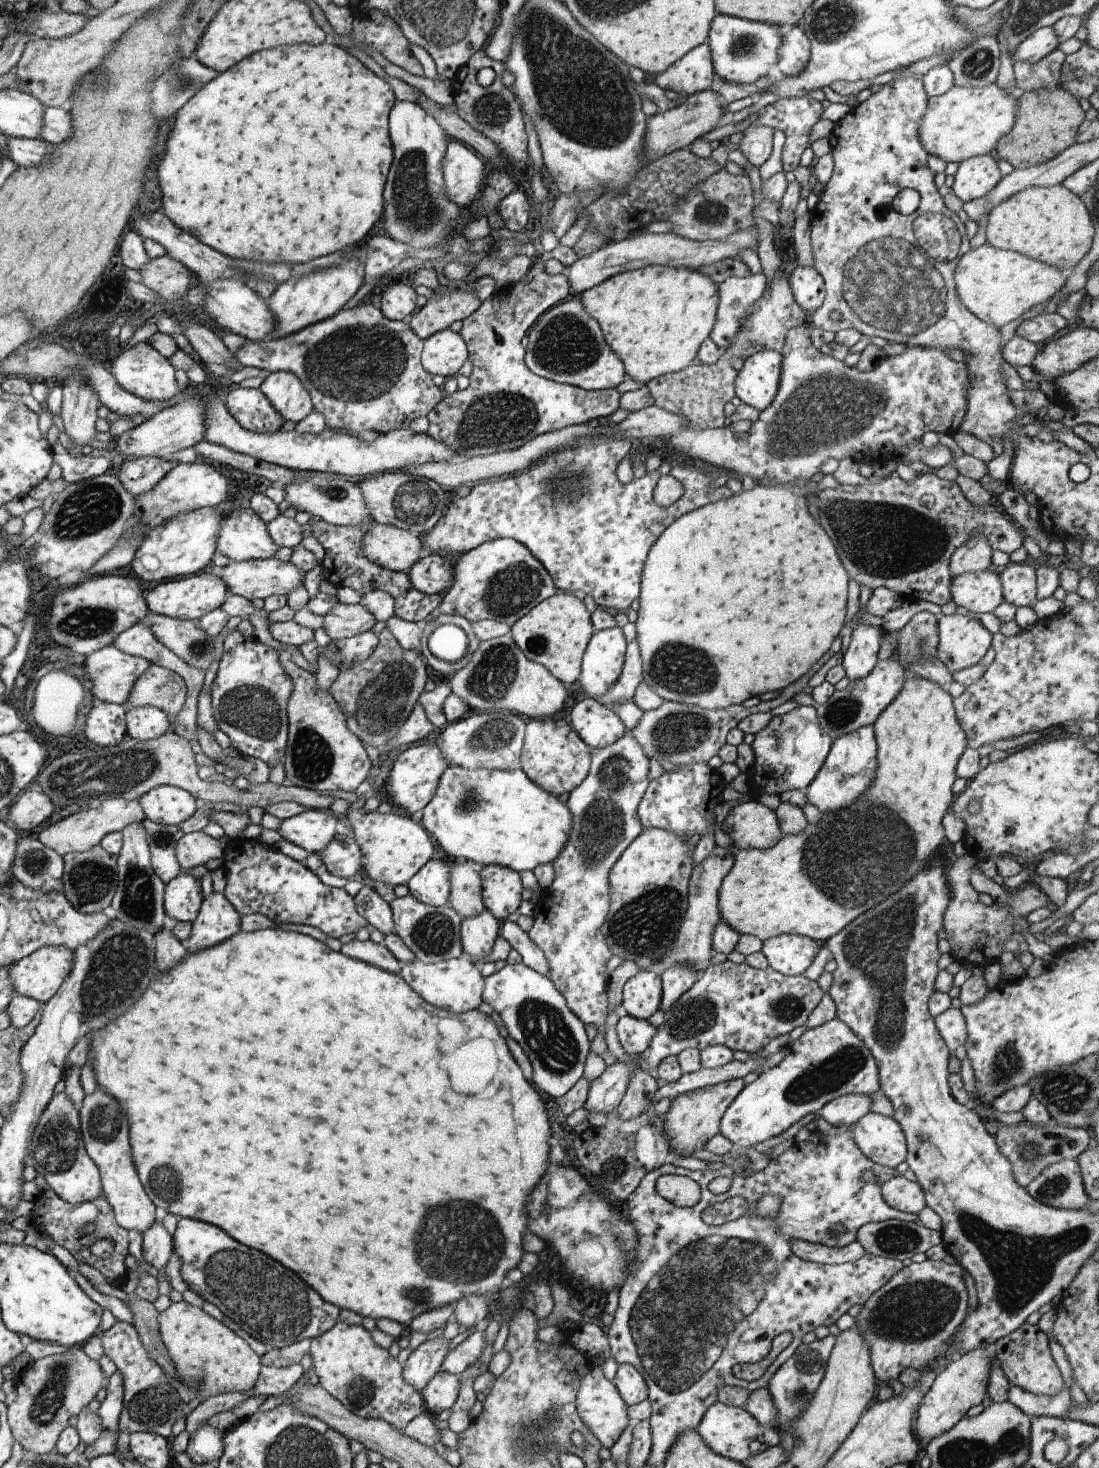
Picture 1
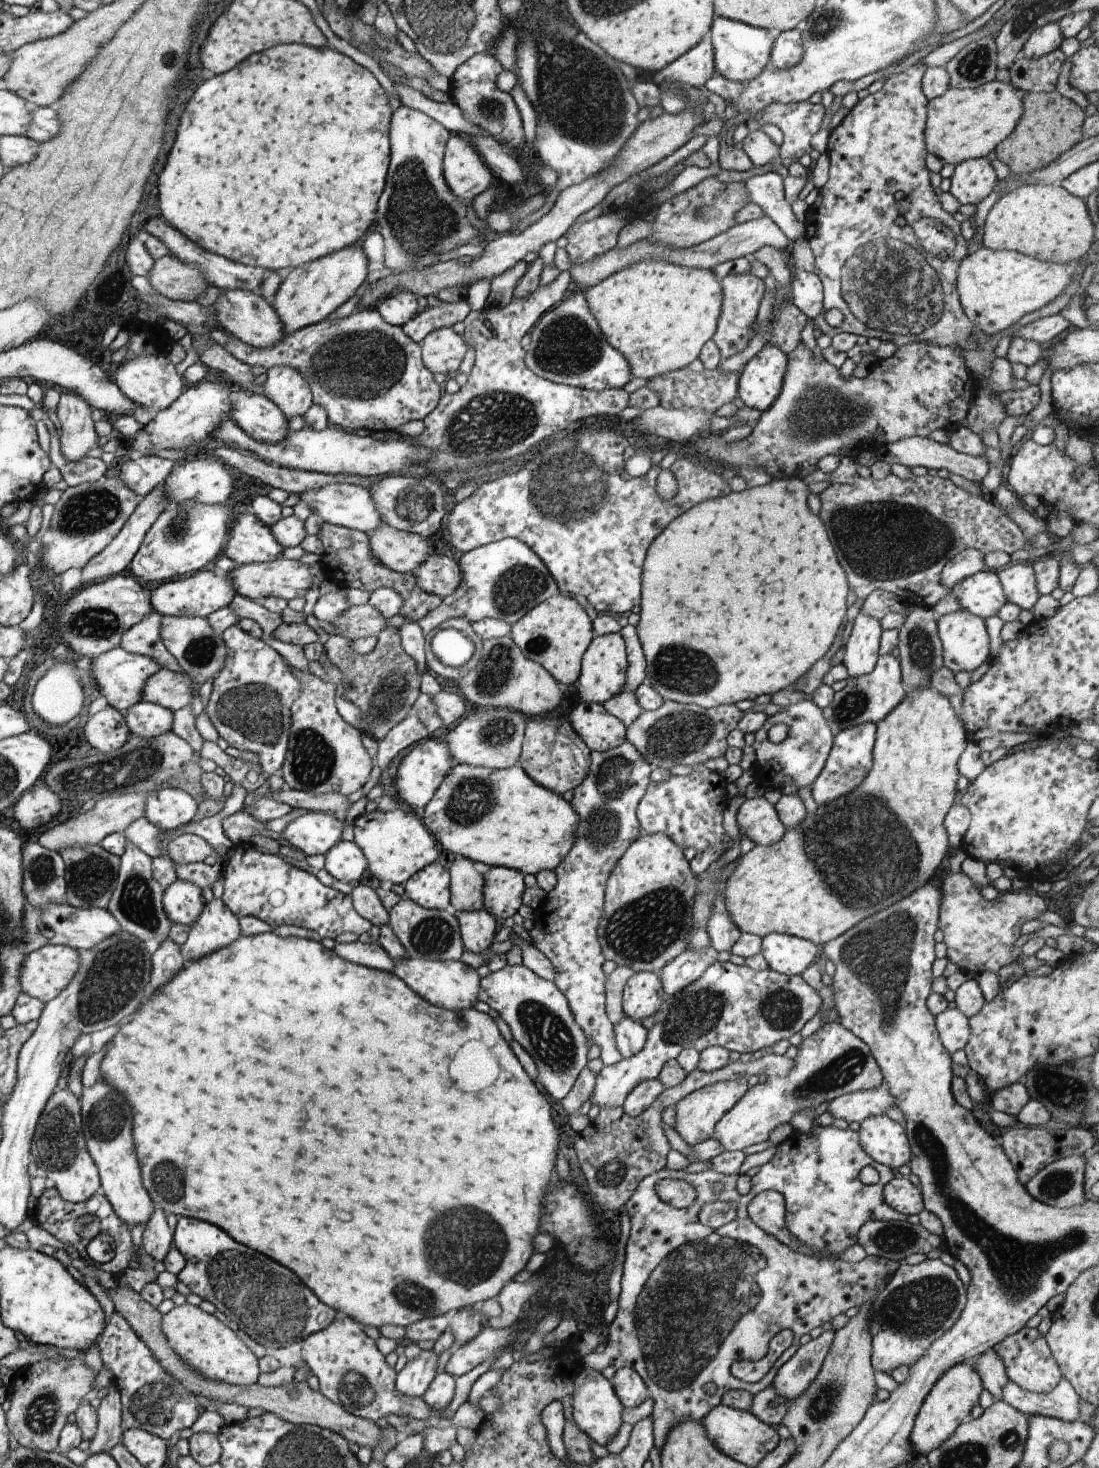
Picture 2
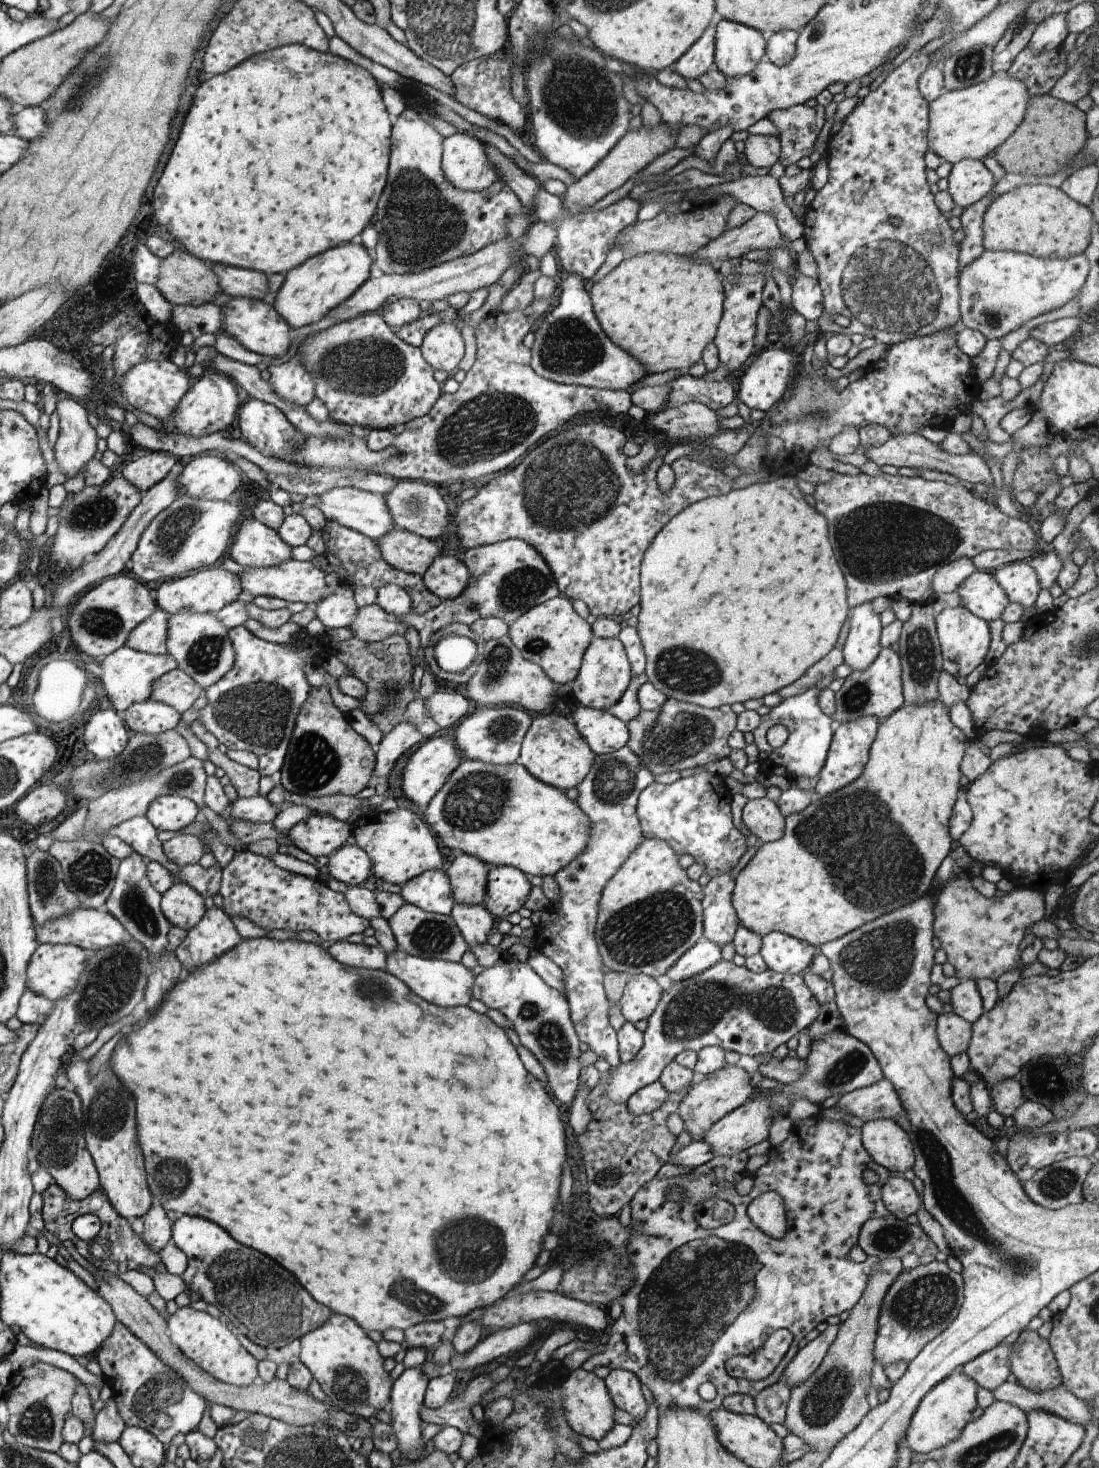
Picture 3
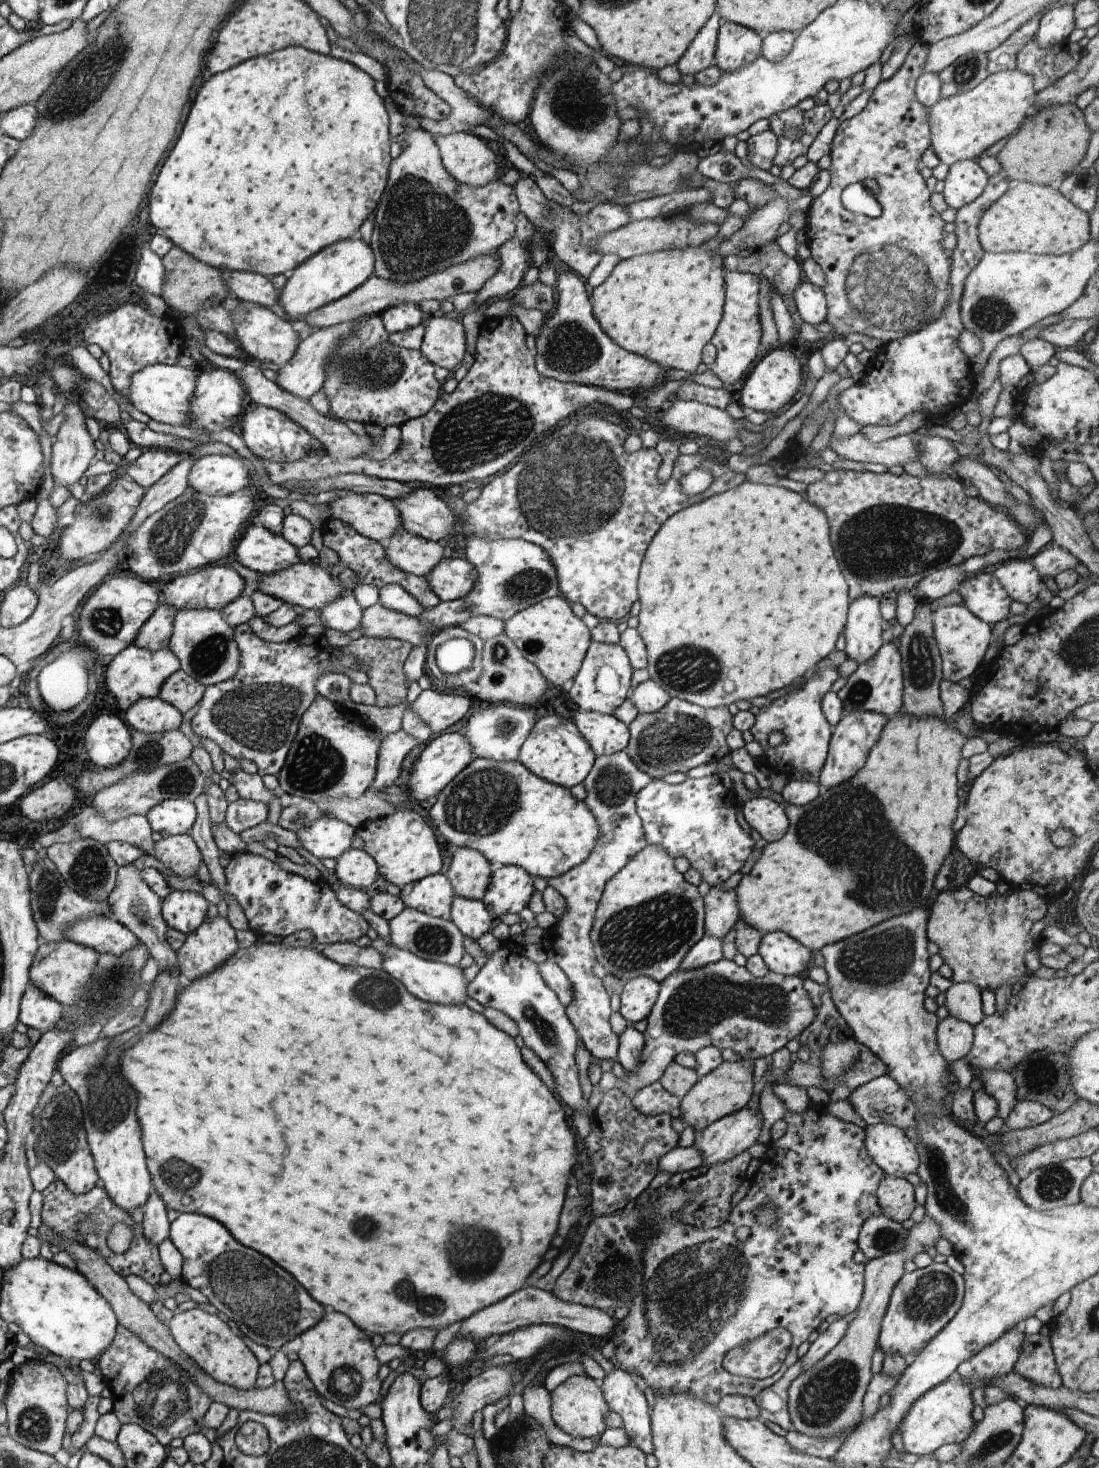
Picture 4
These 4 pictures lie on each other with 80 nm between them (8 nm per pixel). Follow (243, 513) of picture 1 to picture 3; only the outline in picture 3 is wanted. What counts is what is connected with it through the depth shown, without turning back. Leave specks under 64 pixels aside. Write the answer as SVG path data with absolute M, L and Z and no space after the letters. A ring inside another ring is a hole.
M247 517L241 522L228 552L234 562L245 569L278 566L291 559L291 549L292 547L279 537L278 531L254 517Z

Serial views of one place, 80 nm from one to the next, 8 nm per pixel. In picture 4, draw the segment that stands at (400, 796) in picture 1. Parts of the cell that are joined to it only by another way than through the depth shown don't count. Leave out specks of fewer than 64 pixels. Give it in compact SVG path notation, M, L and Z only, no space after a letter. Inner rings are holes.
M457 729L440 734L436 739L432 739L426 744L421 756L412 764L407 784L410 796L420 800L420 802L428 800L430 796L434 798L474 758L467 738L464 738L464 735Z

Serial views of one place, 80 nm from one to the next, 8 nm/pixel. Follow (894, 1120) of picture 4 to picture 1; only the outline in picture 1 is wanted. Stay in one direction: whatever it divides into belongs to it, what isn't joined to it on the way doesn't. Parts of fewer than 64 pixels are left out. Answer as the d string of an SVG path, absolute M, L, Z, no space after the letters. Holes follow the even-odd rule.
M860 1093L836 1097L819 1110L818 1117L822 1117L832 1126L845 1129L870 1112L870 1102L868 1095Z

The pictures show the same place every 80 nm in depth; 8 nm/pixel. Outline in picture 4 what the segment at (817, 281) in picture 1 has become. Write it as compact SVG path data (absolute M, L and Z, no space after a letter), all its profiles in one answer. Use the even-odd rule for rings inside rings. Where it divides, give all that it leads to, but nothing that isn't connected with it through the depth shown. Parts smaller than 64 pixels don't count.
M802 277L793 292L795 306L803 321L811 325L824 322L827 318L827 300L823 290Z

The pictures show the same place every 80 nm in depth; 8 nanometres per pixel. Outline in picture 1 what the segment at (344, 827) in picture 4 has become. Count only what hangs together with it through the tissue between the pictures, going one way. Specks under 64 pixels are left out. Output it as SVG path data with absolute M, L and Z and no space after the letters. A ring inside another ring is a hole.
M307 809L280 821L278 832L283 839L298 846L302 855L322 850L340 831L338 818L332 812Z

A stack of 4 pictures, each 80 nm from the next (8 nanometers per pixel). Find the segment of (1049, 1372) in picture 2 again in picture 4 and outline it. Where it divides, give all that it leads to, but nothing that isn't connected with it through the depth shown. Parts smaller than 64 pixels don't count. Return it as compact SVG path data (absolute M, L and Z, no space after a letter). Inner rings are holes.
M1040 1333L1025 1335L1013 1372L1046 1388L1062 1387L1050 1337Z

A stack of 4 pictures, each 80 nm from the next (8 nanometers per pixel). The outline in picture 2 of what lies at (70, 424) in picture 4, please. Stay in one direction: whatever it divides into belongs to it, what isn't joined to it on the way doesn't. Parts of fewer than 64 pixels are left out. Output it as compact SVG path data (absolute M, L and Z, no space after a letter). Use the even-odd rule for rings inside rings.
M61 392L56 411L62 428L61 451L69 465L86 457L86 452L94 448L94 444L97 446L99 437L94 430L93 410L91 403L78 393Z

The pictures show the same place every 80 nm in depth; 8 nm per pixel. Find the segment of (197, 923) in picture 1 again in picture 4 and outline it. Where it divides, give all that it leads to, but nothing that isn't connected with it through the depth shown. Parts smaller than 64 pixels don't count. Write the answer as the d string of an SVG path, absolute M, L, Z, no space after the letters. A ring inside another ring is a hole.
M217 915L214 919L204 921L194 933L185 938L184 944L177 950L177 966L185 983L199 980L200 977L214 973L220 965L226 964L238 953L236 932L228 919Z

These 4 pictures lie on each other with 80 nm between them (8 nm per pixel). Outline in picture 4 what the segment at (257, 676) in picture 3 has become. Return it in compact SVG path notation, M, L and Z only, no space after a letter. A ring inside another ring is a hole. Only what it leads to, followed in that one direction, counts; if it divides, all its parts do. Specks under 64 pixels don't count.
M248 623L233 627L234 640L240 651L240 666L237 673L228 680L208 685L199 702L196 714L191 720L191 727L199 737L210 738L220 746L221 750L232 757L247 758L256 764L256 772L263 777L266 774L276 776L282 772L291 750L292 741L295 740L299 730L299 722L307 710L314 704L316 698L316 676L329 673L330 661L342 661L346 667L360 669L360 664L352 659L350 654L333 648L328 643L319 646L317 638L301 634L294 639L283 643L273 643L260 639L250 629Z

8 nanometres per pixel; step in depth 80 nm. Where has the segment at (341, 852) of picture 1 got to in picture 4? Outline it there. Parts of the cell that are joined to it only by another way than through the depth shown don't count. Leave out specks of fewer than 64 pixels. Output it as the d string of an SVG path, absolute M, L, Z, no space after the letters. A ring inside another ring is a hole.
M350 848L336 859L337 878L346 886L368 888L379 876L376 861L364 849Z

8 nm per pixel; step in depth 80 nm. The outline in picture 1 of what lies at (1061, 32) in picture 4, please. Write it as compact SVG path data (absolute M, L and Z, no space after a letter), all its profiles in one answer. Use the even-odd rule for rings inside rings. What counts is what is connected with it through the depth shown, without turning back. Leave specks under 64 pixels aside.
M1042 27L1023 40L1016 48L1014 61L1037 63L1059 46L1059 40L1052 27Z

